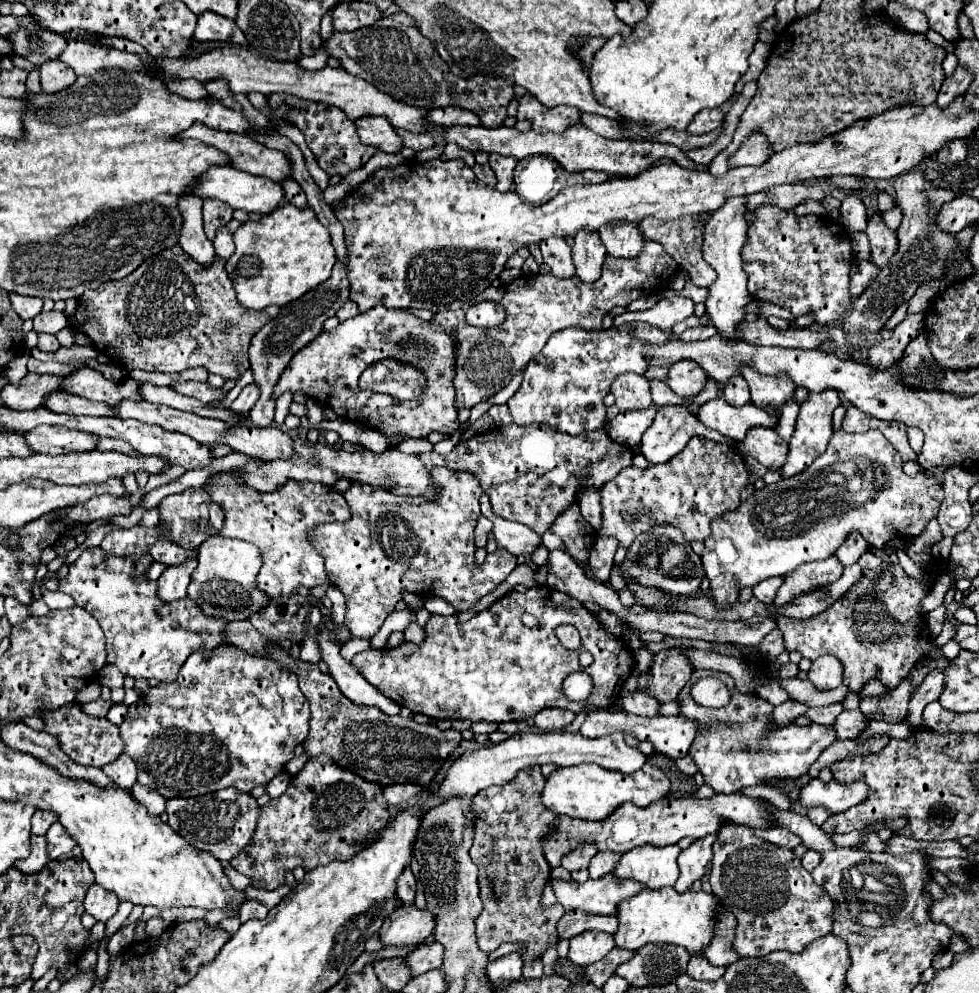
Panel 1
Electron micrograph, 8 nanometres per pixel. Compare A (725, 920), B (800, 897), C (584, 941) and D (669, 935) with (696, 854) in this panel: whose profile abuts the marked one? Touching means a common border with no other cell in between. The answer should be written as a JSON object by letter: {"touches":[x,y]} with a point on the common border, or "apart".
{"A":"apart","B":{"touches":[712,848]},"C":"apart","D":{"touches":[681,891]}}

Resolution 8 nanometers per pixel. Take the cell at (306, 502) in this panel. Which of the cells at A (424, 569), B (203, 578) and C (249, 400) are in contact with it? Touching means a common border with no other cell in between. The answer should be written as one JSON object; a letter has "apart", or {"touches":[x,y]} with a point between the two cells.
{"A":{"touches":[327,523]},"B":{"touches":[260,557]},"C":"apart"}

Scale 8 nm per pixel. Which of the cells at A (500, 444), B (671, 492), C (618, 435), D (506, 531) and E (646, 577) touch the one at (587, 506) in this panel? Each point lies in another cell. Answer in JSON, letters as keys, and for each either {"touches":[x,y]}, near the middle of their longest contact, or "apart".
{"A":{"touches":[583,491]},"B":{"touches":[601,510]},"C":"apart","D":"apart","E":"apart"}

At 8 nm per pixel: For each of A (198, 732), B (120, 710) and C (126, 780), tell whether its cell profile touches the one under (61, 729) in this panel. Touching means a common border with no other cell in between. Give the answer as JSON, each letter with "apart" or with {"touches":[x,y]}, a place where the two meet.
{"A":{"touches":[121,738]},"B":{"touches":[111,722]},"C":{"touches":[114,760]}}

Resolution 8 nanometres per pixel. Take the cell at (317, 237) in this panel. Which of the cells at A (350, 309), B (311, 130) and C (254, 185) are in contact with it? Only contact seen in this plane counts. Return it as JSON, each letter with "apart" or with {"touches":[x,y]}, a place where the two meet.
{"A":"apart","B":"apart","C":{"touches":[271,211]}}

